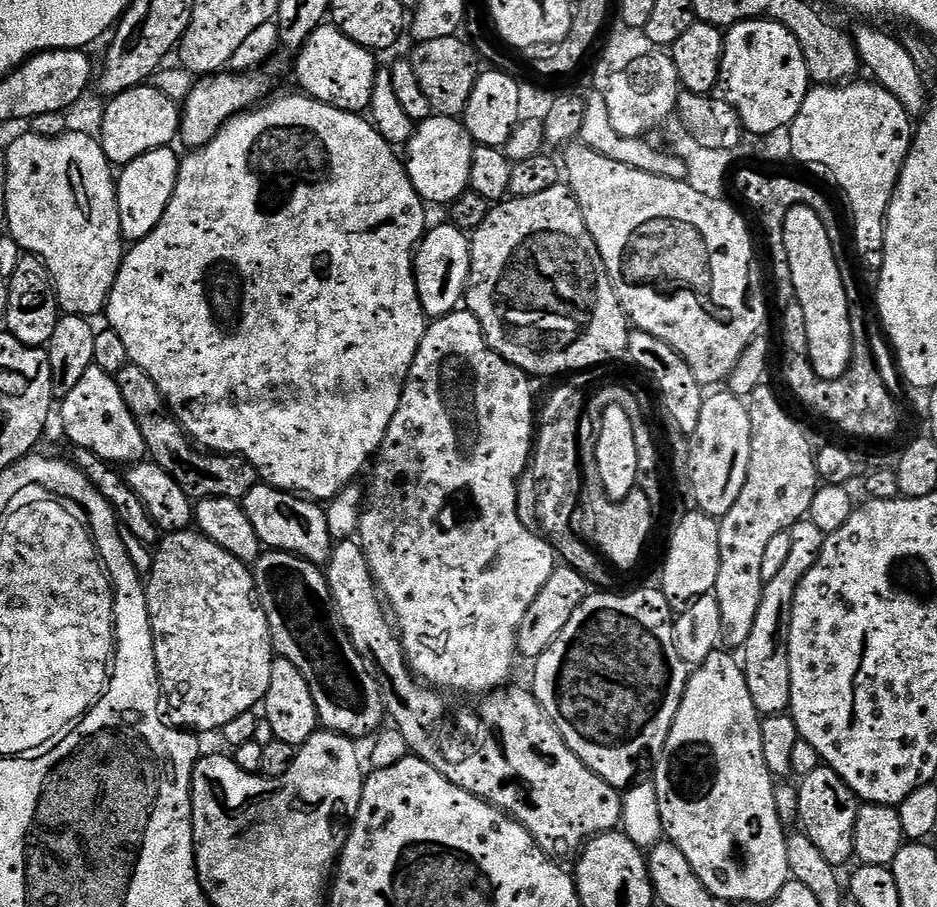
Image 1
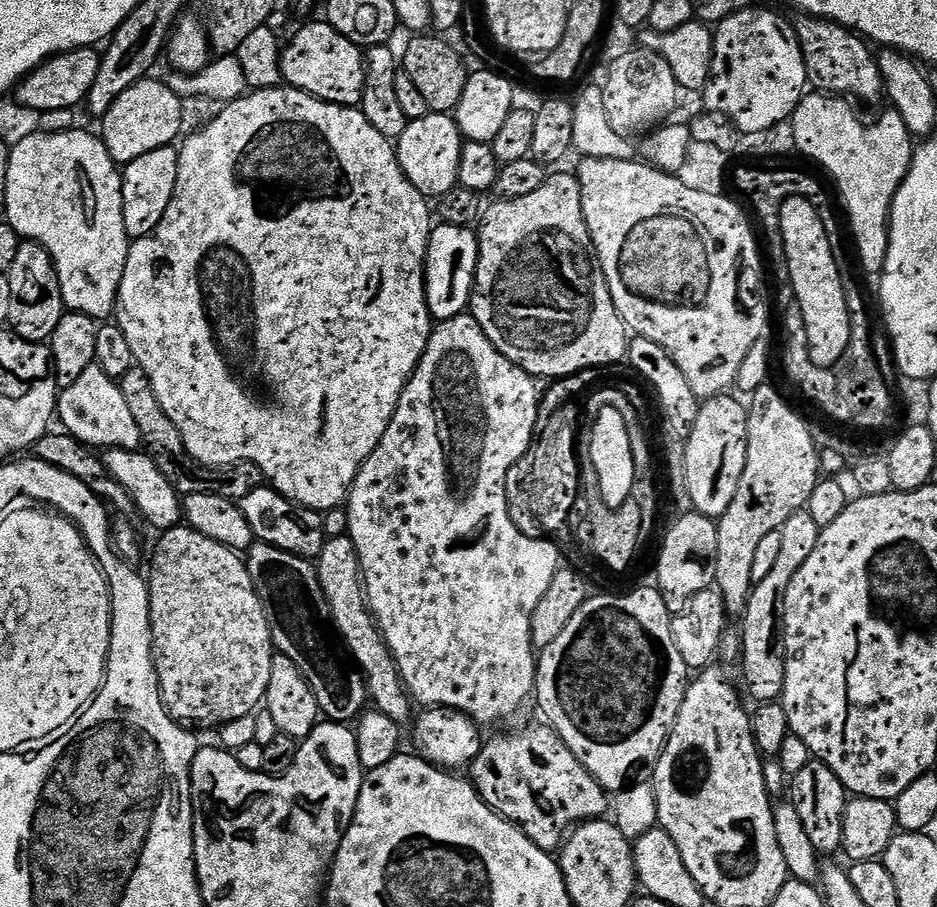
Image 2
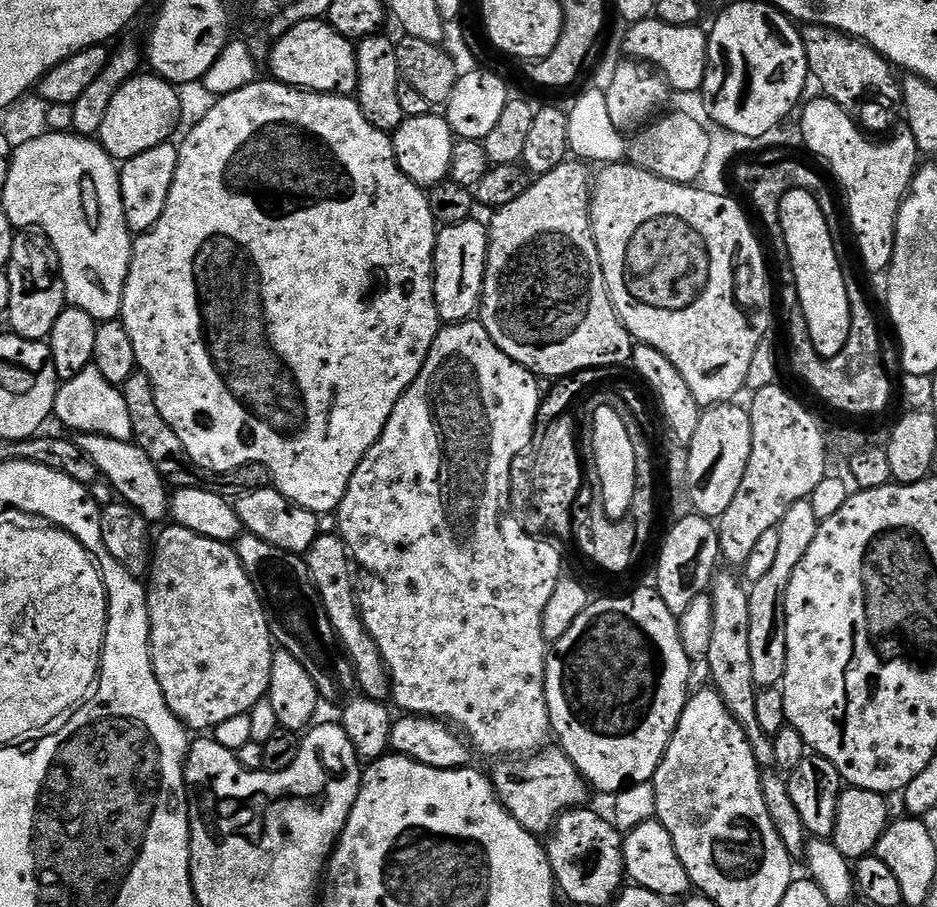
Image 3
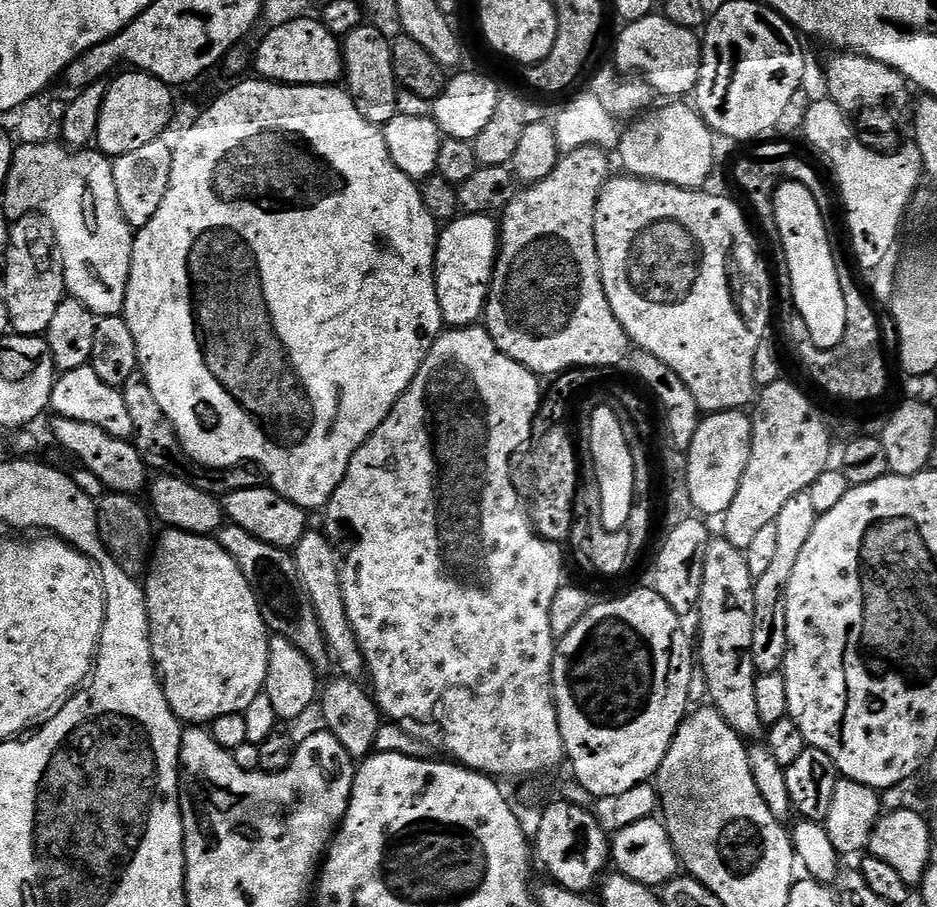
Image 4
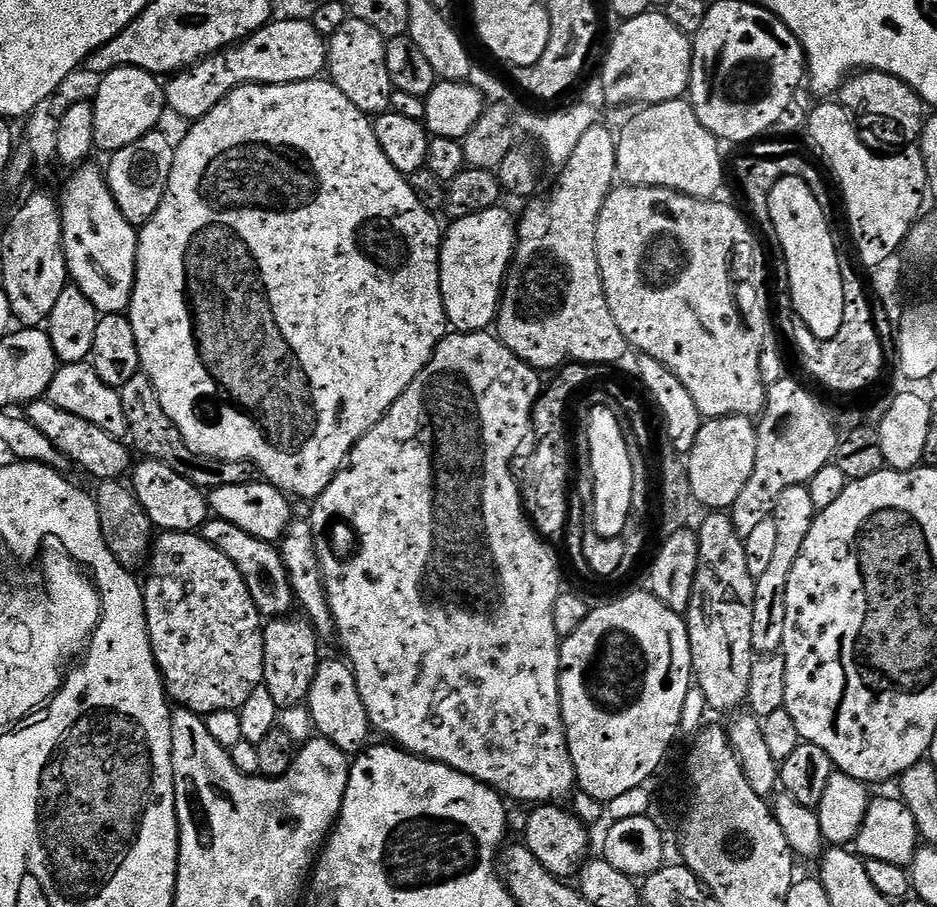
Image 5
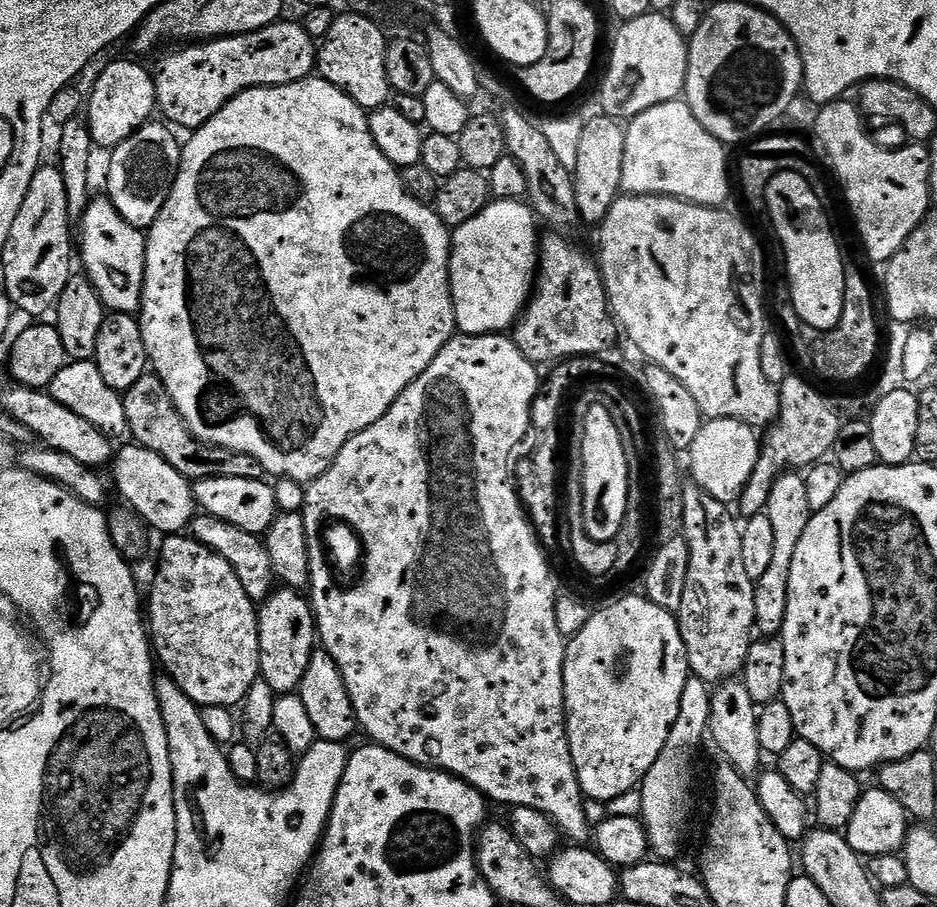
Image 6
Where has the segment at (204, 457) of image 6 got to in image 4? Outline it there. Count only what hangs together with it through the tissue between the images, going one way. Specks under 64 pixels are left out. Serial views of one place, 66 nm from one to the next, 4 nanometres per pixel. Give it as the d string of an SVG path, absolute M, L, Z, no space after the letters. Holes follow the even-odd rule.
M137 374L130 377L122 389L126 411L130 413L132 423L132 444L138 450L138 454L144 460L144 465L156 474L182 478L182 482L190 482L190 486L198 486L198 490L208 492L217 498L223 498L237 492L238 490L254 490L265 487L266 477L264 470L254 462L236 464L232 468L207 468L205 464L198 463L182 446L174 426L162 414L158 406L158 401L154 399L154 394L150 391L150 386L146 386L144 377Z

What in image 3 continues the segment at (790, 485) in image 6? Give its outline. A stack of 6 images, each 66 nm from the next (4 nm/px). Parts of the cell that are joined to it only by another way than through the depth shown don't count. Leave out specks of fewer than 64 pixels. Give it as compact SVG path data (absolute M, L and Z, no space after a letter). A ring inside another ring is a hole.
M811 499L799 500L786 510L778 528L778 555L765 576L751 585L748 593L750 602L750 663L754 666L754 682L757 689L775 688L783 685L786 674L786 590L790 590L790 578L798 562L814 543L820 525L818 514L814 514Z

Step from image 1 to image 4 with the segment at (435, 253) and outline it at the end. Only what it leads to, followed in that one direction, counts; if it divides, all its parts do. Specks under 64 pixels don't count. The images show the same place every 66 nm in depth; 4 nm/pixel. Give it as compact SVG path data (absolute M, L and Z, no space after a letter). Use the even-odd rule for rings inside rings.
M460 214L443 225L436 241L436 289L448 328L467 328L483 317L499 246L498 224L491 215Z

